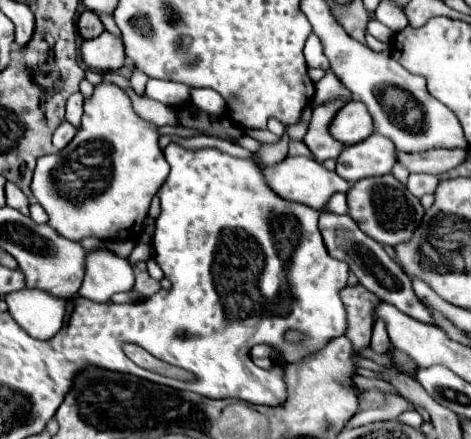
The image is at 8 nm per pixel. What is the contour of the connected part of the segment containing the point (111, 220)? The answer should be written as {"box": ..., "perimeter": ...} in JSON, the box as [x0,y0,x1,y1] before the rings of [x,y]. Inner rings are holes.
{"box":[31,83,169,241],"perimeter":[[[101,83],[99,87],[95,87],[93,95],[85,101],[83,121],[73,141],[59,153],[37,159],[31,191],[33,197],[39,201],[39,205],[47,211],[49,225],[59,235],[71,241],[81,241],[85,237],[97,237],[107,241],[107,239],[115,239],[119,234],[122,238],[128,237],[131,231],[139,234],[153,195],[161,189],[161,185],[169,175],[169,165],[163,153],[159,151],[157,139],[159,139],[157,127],[135,115],[131,101],[123,89],[119,89],[113,83]],[[79,161],[107,161],[109,165],[105,163],[105,167],[101,167],[99,163],[87,167]]]}

